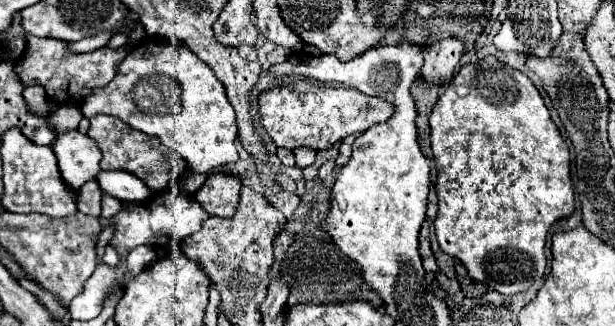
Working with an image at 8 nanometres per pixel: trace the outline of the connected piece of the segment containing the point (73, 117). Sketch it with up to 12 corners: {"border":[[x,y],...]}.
{"border":[[61,106],[50,116],[56,135],[77,129],[78,106]]}

